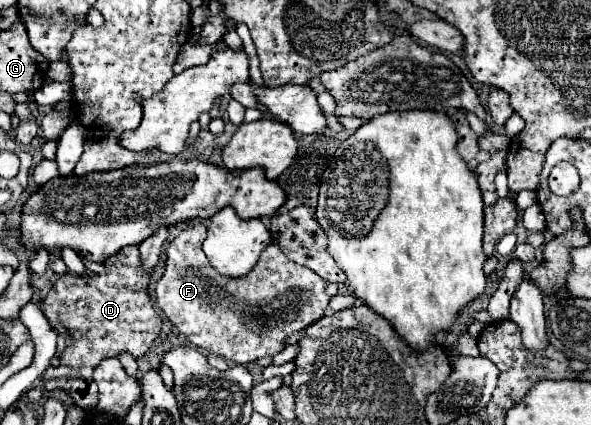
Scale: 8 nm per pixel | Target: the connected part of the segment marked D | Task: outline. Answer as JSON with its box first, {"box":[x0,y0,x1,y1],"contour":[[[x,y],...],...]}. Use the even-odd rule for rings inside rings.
{"box":[42,247,162,381],"contour":[[[124,247],[118,255],[108,257],[108,261],[102,265],[106,271],[98,275],[64,273],[42,303],[46,319],[52,325],[68,327],[72,337],[72,345],[66,347],[60,359],[60,367],[50,367],[44,371],[46,381],[54,377],[92,379],[92,371],[102,359],[116,357],[122,351],[138,359],[148,353],[150,345],[160,333],[162,319],[148,295],[148,283],[152,277],[142,269],[138,247]]]}

